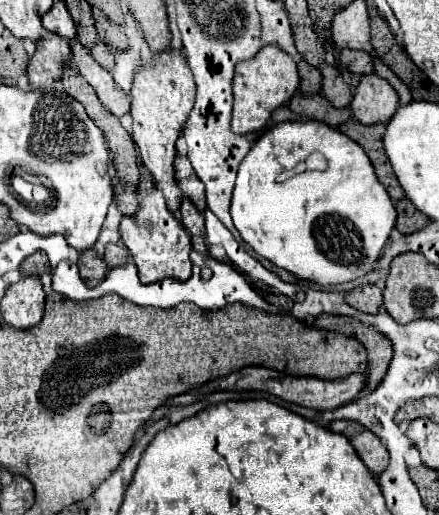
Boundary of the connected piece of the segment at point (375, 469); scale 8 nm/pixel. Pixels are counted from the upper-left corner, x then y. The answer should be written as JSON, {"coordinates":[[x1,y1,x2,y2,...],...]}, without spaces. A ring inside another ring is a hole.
{"coordinates":[[333,421,329,429,349,439,349,443,353,445,353,449,371,473,379,475,385,471,385,467,389,465,389,453,377,435,373,435,369,429,353,421]]}

